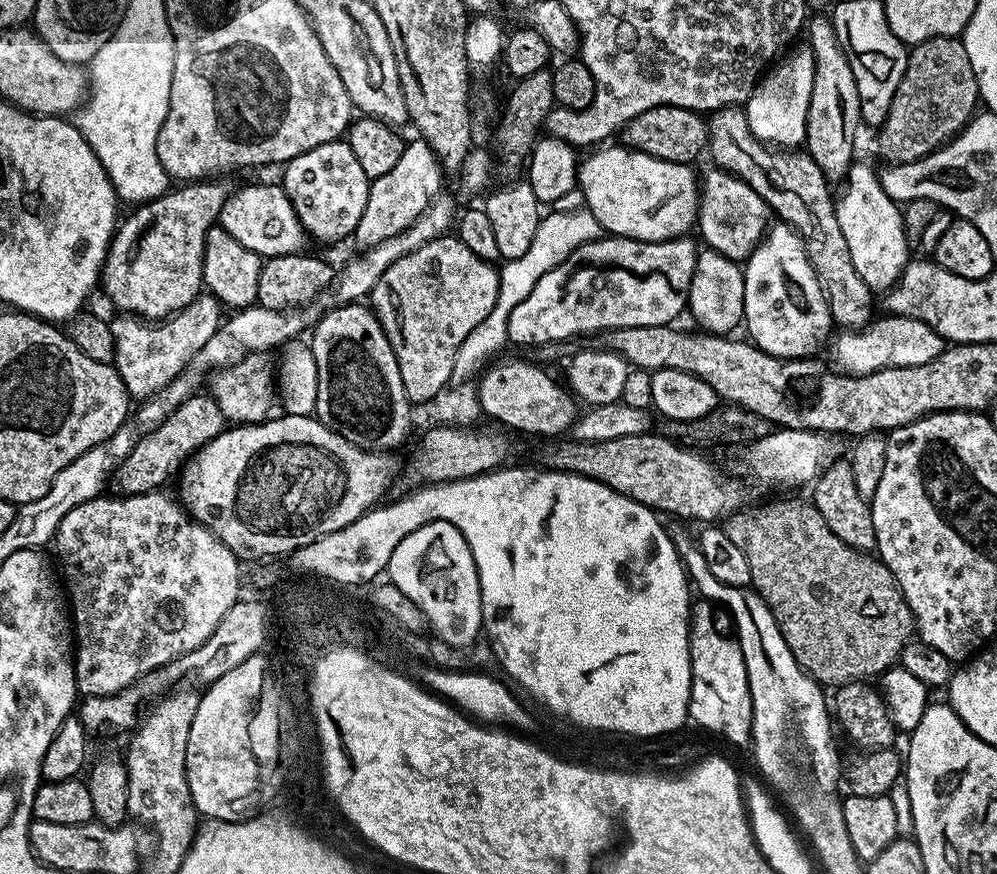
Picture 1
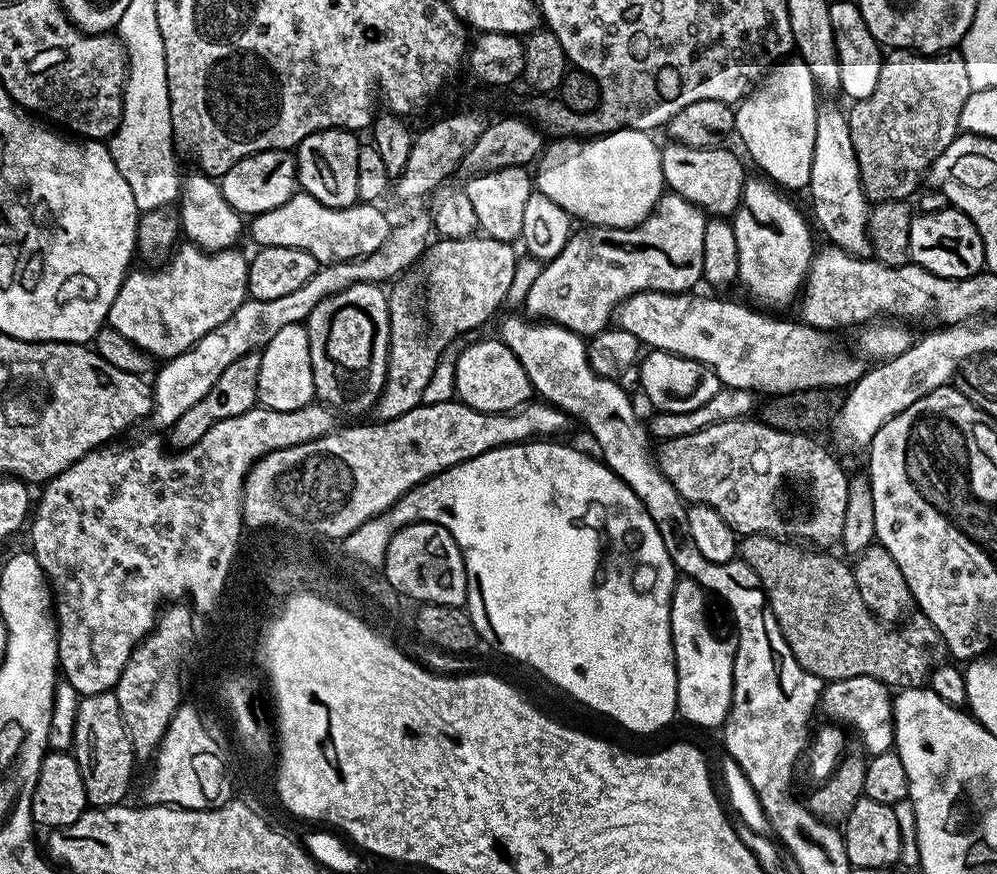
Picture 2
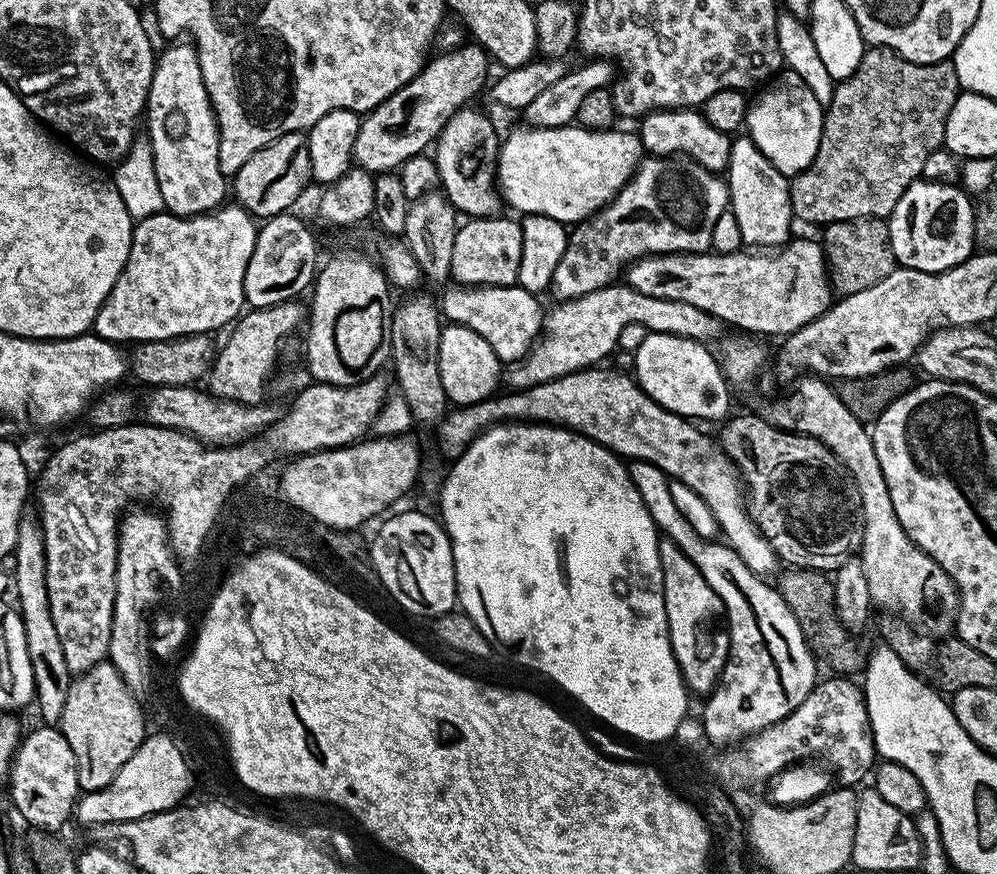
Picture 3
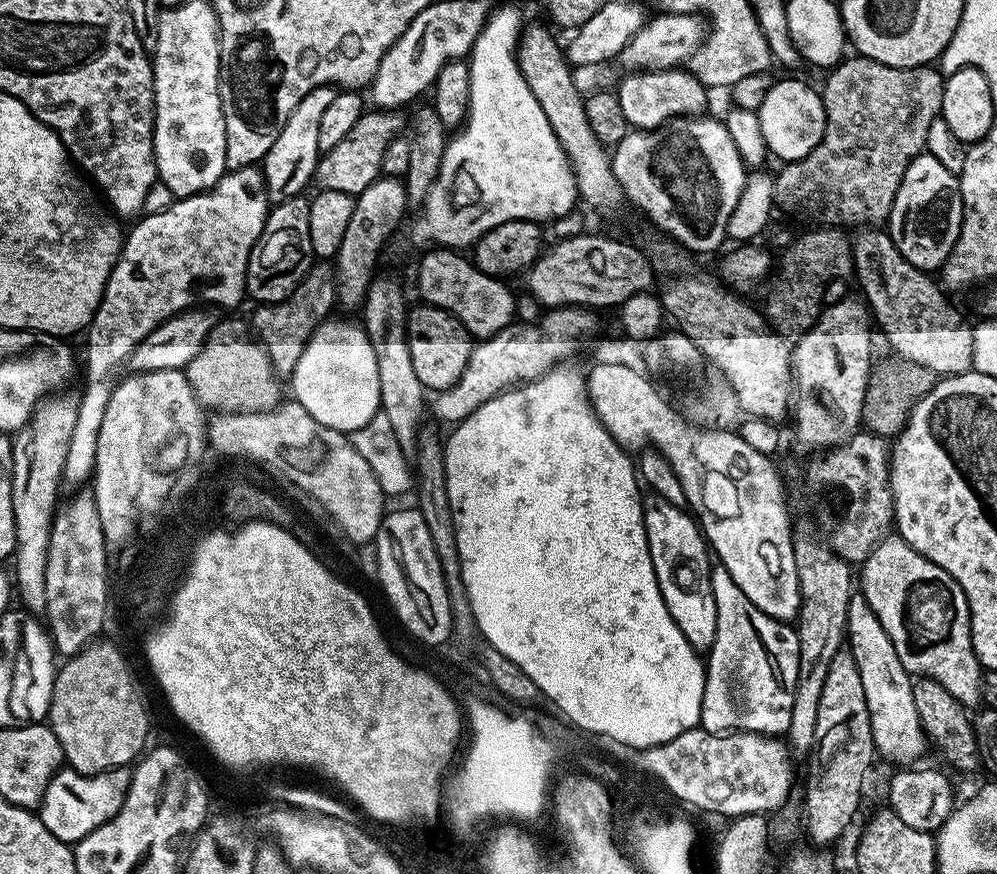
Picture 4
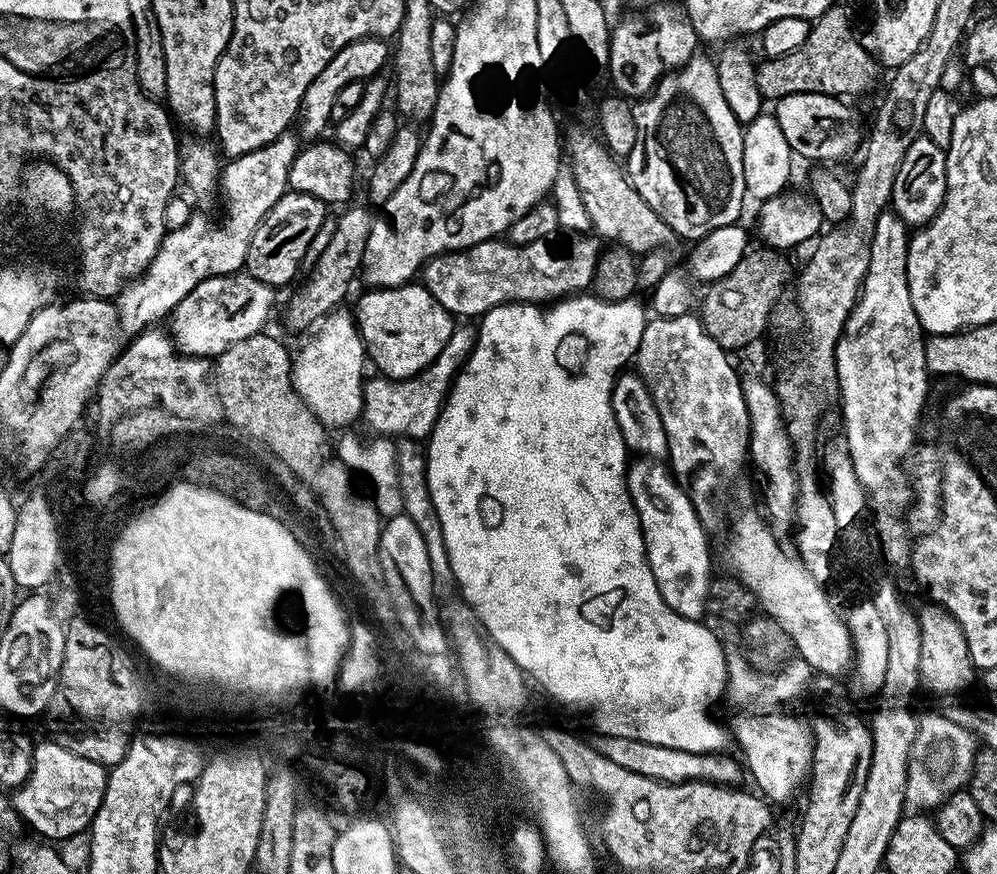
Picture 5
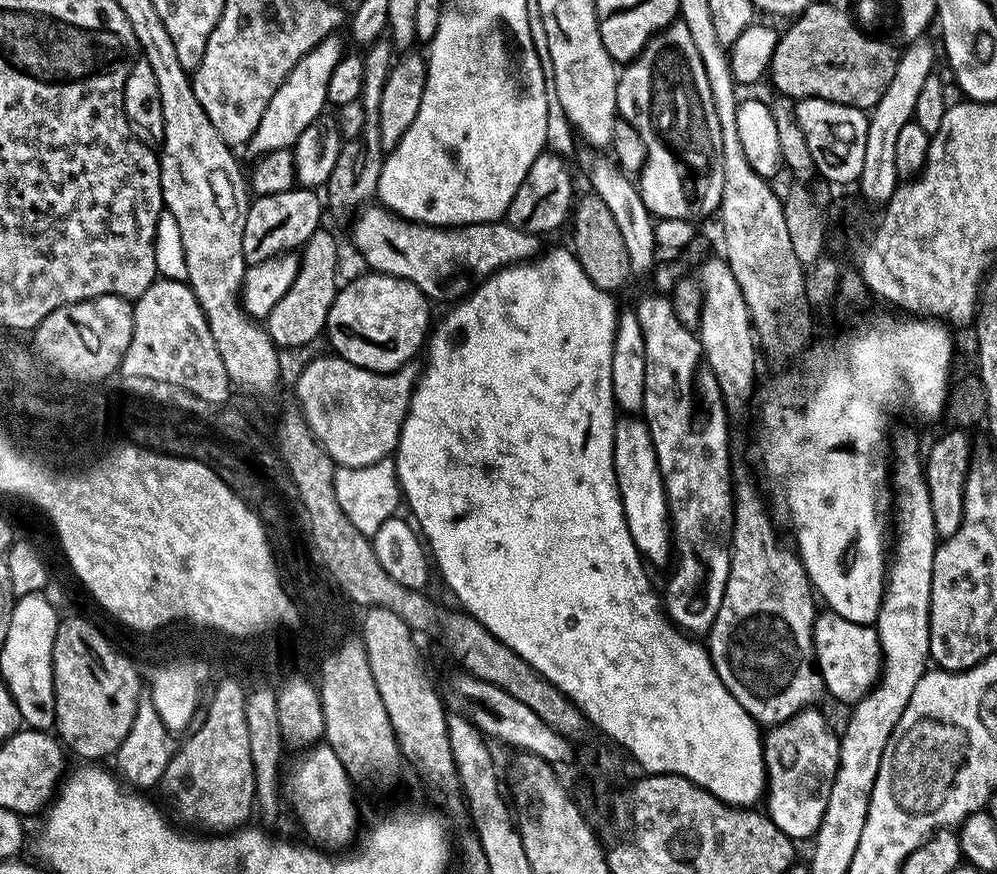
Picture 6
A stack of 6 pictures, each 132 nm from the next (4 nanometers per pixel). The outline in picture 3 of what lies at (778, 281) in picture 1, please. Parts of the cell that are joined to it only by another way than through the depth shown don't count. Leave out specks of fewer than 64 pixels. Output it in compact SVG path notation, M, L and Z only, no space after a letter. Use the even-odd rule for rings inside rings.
M746 134L737 135L733 139L726 182L729 189L729 209L738 221L743 245L750 248L776 248L783 245L791 235L791 224L794 224L789 179L769 162Z

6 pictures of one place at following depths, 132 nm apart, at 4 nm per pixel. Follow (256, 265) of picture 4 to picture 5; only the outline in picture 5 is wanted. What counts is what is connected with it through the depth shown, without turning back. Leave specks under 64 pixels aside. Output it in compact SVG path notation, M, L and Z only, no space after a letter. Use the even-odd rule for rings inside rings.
M287 191L264 215L254 238L248 247L247 275L258 278L258 282L269 284L273 290L280 290L296 276L300 263L308 260L308 250L314 242L314 234L326 219L326 205L310 194Z

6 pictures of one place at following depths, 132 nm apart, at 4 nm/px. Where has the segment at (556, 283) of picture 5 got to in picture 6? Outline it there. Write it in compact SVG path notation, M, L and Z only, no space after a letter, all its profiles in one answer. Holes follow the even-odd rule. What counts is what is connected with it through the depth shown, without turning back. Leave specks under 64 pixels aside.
M364 206L355 213L352 244L373 272L385 272L406 278L422 290L429 301L456 302L469 291L471 282L487 280L511 264L523 264L539 255L541 237L534 232L518 230L503 219L485 224L460 224L457 228L436 228L405 220L383 206Z

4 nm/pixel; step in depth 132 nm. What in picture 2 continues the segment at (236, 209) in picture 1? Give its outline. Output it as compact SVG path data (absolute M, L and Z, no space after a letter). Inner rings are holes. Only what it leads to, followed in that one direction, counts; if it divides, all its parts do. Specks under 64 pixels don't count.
M300 190L282 206L255 213L250 220L250 236L252 232L252 240L260 248L286 246L306 250L320 266L357 260L359 256L374 254L388 237L388 216L376 207L380 206L372 202L357 202L349 208L331 208Z

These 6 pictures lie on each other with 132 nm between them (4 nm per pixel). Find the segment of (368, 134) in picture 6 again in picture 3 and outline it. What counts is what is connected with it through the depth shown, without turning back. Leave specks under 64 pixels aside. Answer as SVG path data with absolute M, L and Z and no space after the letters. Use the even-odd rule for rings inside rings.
M287 300L269 308L253 308L245 311L227 333L228 341L224 345L222 343L219 345L216 359L212 361L206 377L207 391L220 400L233 400L239 404L265 403L264 391L267 390L268 379L276 368L276 359L280 356L280 343L299 324L301 327L305 320L305 305L303 308L296 300Z

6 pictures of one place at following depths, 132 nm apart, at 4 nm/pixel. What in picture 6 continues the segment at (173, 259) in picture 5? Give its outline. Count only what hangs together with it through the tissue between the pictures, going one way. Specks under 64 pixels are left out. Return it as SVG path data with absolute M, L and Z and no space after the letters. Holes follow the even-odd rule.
M333 34L318 42L313 49L298 61L289 74L275 90L266 106L265 113L258 128L254 130L251 140L246 144L255 154L273 152L283 148L292 148L296 139L312 123L316 122L328 104L326 86L330 86L330 74L334 74L334 66L346 55L344 40L340 34Z

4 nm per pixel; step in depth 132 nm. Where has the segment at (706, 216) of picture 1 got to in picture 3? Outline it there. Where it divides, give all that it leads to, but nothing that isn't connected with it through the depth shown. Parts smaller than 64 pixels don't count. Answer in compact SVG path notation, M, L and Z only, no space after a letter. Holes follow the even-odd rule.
M690 108L657 110L649 112L639 124L640 147L648 156L682 156L717 174L727 169L733 137L722 130L714 130L699 111Z

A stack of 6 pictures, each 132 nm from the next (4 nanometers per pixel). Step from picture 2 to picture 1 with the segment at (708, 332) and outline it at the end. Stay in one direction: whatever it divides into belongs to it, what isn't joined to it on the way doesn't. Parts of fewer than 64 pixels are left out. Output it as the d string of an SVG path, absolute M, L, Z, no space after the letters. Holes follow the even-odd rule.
M893 316L873 319L859 330L840 330L831 337L832 364L837 373L847 376L868 375L883 368L922 366L934 358L946 347L946 341L926 322L909 316Z

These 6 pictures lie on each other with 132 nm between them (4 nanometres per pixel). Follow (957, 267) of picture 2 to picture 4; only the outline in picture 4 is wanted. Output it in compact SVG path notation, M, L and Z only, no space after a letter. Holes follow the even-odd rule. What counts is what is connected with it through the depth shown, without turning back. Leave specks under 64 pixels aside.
M921 154L915 156L902 178L902 186L898 186L898 194L894 198L892 212L886 221L886 231L892 237L894 246L915 268L925 270L943 269L944 263L950 258L954 246L958 242L958 234L962 226L964 207L962 206L962 194L960 193L960 181L957 173L946 170L938 158Z

